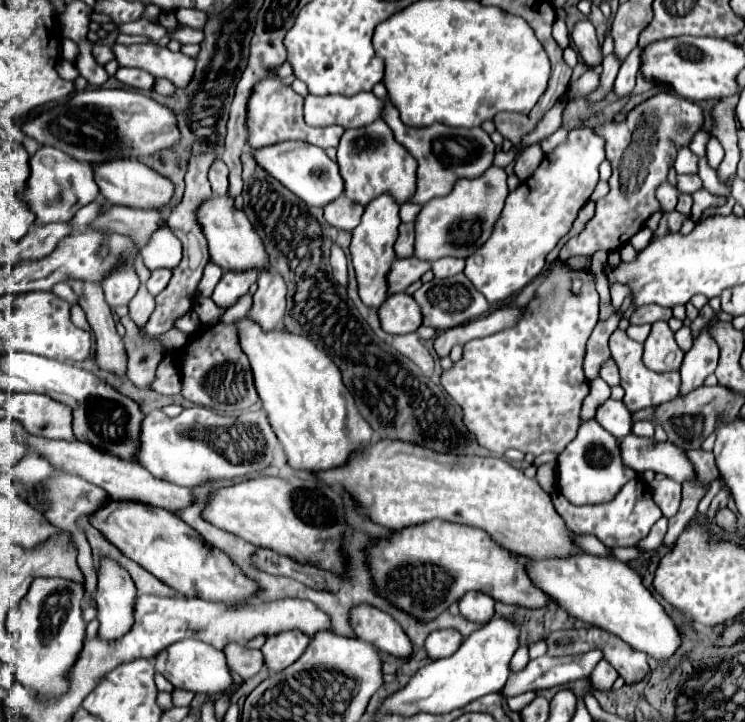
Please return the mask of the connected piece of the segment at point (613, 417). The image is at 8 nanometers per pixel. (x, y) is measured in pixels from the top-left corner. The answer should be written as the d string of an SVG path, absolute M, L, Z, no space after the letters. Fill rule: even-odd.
M608 399L604 401L594 417L608 433L612 433L614 437L624 437L630 433L632 429L632 413L626 409L624 401L616 401L616 399Z

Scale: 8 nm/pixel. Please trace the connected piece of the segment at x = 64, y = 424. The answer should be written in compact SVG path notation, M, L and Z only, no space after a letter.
M8 393L2 409L16 419L28 433L50 439L72 441L72 411L70 407L38 393Z

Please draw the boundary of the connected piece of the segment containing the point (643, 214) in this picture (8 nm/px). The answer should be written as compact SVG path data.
M660 91L634 107L624 121L610 121L594 127L594 133L606 141L606 159L612 165L612 177L608 181L610 193L596 201L594 217L586 223L582 233L572 237L560 249L560 259L566 261L568 253L596 253L600 249L614 251L628 243L642 229L646 219L660 211L656 189L668 179L668 171L678 157L678 149L692 143L694 135L702 129L702 123L702 107L672 91Z

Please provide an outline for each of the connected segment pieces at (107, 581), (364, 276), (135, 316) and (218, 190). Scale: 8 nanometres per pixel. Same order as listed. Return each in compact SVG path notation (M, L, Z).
M110 557L98 561L98 589L94 601L98 607L100 637L114 641L132 627L134 599L136 587L130 573L126 573L118 561L110 561Z
M376 197L366 205L362 223L352 231L352 243L350 243L350 253L352 253L352 263L356 269L356 279L358 279L358 289L360 289L360 299L368 307L380 307L386 301L386 273L390 269L390 263L394 261L394 241L398 237L398 225L400 225L400 205L394 201L394 197Z
M142 285L138 289L138 293L132 298L128 305L129 317L132 317L132 321L140 327L148 321L148 317L155 309L154 297L148 292L148 289Z
M216 159L210 165L208 181L212 185L214 195L220 195L222 197L222 195L228 193L228 167L226 167L226 163L222 163L222 159Z

